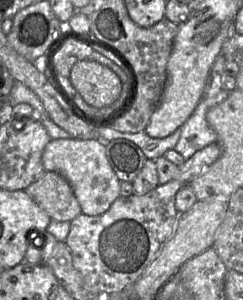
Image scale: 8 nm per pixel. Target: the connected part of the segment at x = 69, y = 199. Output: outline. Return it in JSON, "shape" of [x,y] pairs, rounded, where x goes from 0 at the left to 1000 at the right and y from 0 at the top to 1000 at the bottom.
{"shape":[[[185,570],[103,640],[230,737],[296,737],[337,710],[280,600],[226,570]]]}

